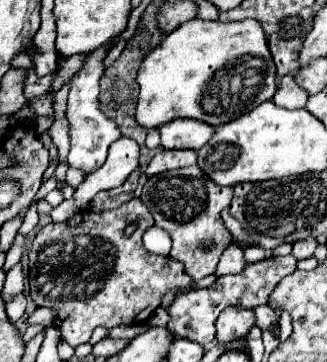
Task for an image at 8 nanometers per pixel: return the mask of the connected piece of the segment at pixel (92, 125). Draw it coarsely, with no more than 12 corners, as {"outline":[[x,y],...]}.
{"outline":[[108,44],[72,78],[70,168],[98,170],[120,128],[100,110]]}

